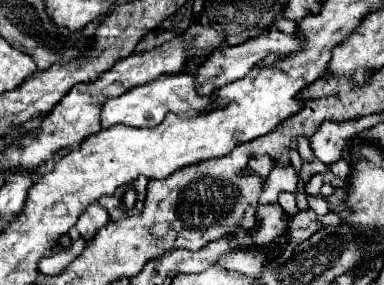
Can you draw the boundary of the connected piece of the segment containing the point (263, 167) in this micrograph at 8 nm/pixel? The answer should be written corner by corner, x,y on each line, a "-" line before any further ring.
255,157
255,159
249,159
249,169
247,169
247,173
249,173
249,175
259,175
261,181
267,181
273,165
275,165
275,163
273,163
271,157

